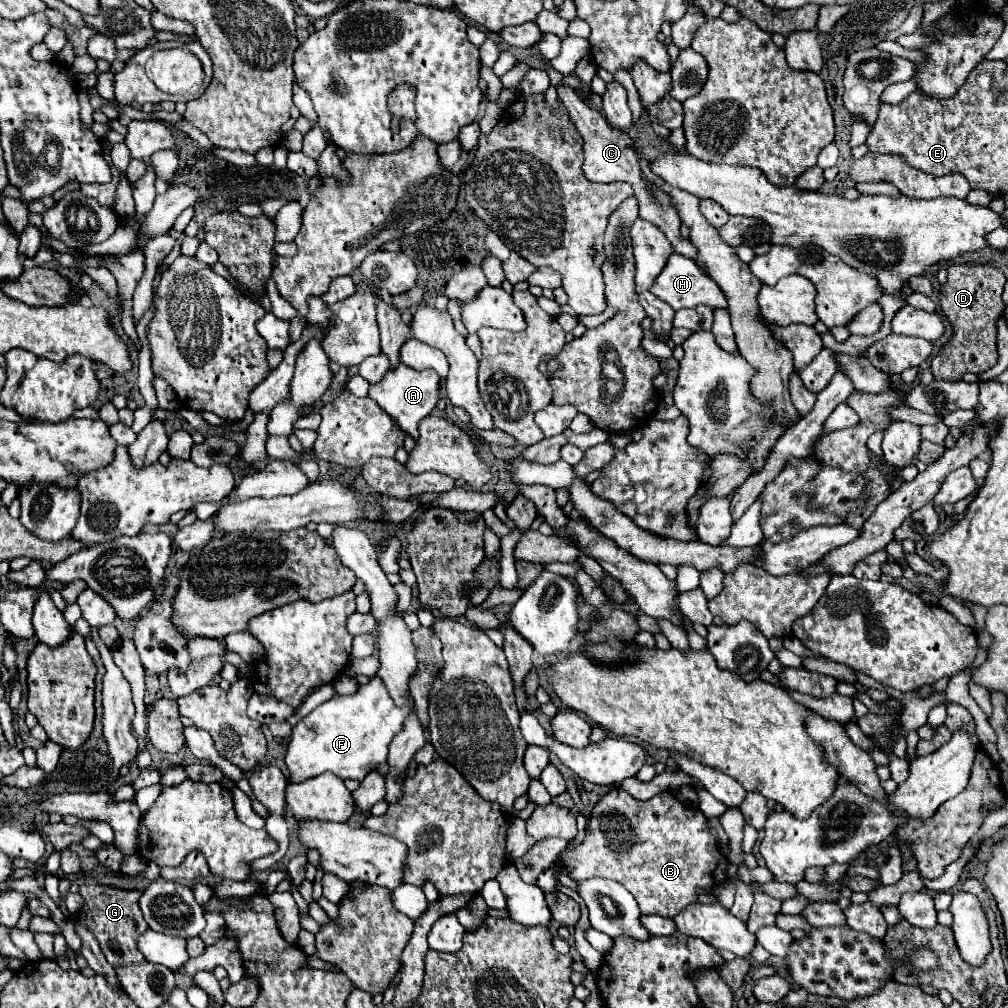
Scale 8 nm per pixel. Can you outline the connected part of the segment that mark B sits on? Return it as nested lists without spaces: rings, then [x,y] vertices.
[[[616,786],[594,808],[592,818],[586,826],[584,842],[576,850],[564,856],[564,864],[566,864],[566,870],[570,870],[572,880],[586,880],[592,876],[616,880],[628,892],[632,892],[632,896],[636,898],[644,914],[658,914],[658,916],[674,918],[682,908],[696,902],[698,898],[696,888],[700,888],[704,882],[710,882],[716,886],[726,880],[728,860],[724,858],[714,836],[710,834],[706,816],[698,808],[684,806],[682,802],[676,800],[672,792],[662,792],[642,802],[642,800],[632,798],[620,786]]]

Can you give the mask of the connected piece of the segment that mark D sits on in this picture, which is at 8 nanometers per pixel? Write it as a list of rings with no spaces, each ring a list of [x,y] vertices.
[[[952,264],[948,268],[948,282],[940,288],[938,300],[954,328],[954,336],[930,362],[934,380],[962,380],[966,372],[982,374],[996,364],[996,320],[1004,312],[1004,284],[1006,276],[994,266]]]

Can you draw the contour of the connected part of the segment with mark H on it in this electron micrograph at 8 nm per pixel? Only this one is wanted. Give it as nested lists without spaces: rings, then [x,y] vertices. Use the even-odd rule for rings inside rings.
[[[670,254],[662,274],[656,278],[654,286],[652,286],[652,292],[664,300],[666,304],[670,304],[674,310],[680,310],[680,308],[696,308],[700,304],[706,304],[706,306],[712,306],[712,308],[726,308],[728,302],[726,302],[726,296],[724,292],[720,292],[720,288],[714,284],[712,278],[708,278],[700,268],[696,268],[694,260],[682,256],[682,254]]]

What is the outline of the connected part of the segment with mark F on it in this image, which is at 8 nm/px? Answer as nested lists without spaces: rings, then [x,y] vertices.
[[[374,676],[368,684],[360,686],[358,694],[354,696],[334,696],[332,700],[320,704],[318,708],[314,708],[304,720],[300,720],[294,728],[292,728],[292,736],[290,736],[290,744],[286,748],[286,768],[290,772],[290,782],[304,782],[308,778],[320,776],[324,772],[332,772],[338,778],[346,780],[362,780],[368,772],[372,772],[378,764],[386,762],[388,758],[388,744],[392,742],[392,738],[404,728],[404,720],[408,718],[408,712],[412,712],[412,708],[402,706],[398,708],[394,704],[394,700],[390,698],[388,690],[384,688],[384,682]]]

